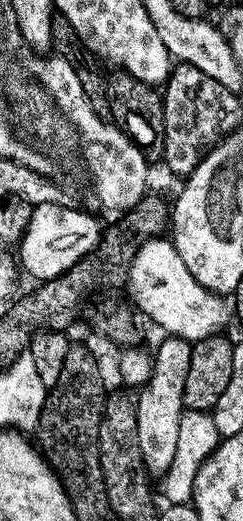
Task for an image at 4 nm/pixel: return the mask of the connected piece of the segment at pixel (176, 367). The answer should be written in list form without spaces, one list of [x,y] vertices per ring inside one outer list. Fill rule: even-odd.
[[[166,335],[165,341],[152,353],[153,373],[151,378],[142,384],[136,393],[136,410],[138,420],[139,446],[144,450],[150,448],[166,448],[169,454],[177,451],[177,443],[181,441],[181,412],[186,411],[183,390],[187,382],[187,370],[191,366],[191,350],[193,344],[178,336]]]

